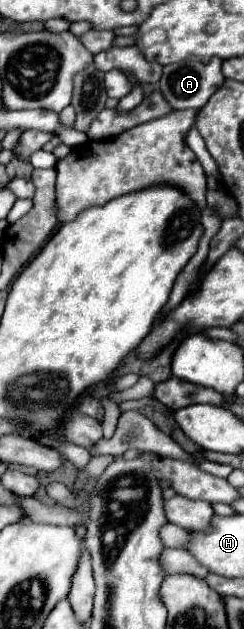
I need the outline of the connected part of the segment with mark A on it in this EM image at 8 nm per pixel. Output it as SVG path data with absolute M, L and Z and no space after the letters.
M213 57L207 65L183 61L163 67L159 89L173 109L201 109L223 81L221 59Z

